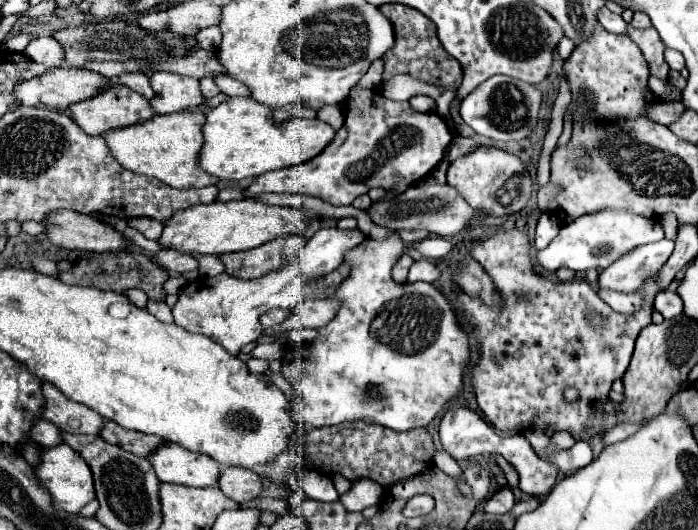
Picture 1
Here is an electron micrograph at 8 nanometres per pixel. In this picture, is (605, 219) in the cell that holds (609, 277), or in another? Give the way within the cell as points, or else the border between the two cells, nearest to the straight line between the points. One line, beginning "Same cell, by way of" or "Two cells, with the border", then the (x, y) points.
Two cells, with the border (600, 271), (614, 264), (616, 260), (619, 260), (619, 257), (625, 256), (625, 253), (631, 252), (631, 249), (663, 240), (665, 237)

